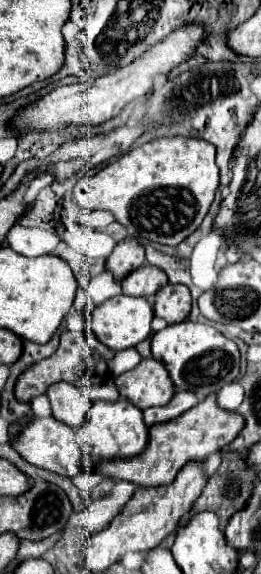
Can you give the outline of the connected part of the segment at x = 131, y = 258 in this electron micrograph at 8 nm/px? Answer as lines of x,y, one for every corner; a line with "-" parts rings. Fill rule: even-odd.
128,236
114,246
114,250
106,262
106,268
114,274
116,280
122,280
126,274
140,268
144,262
146,262
144,246
140,244
140,240

